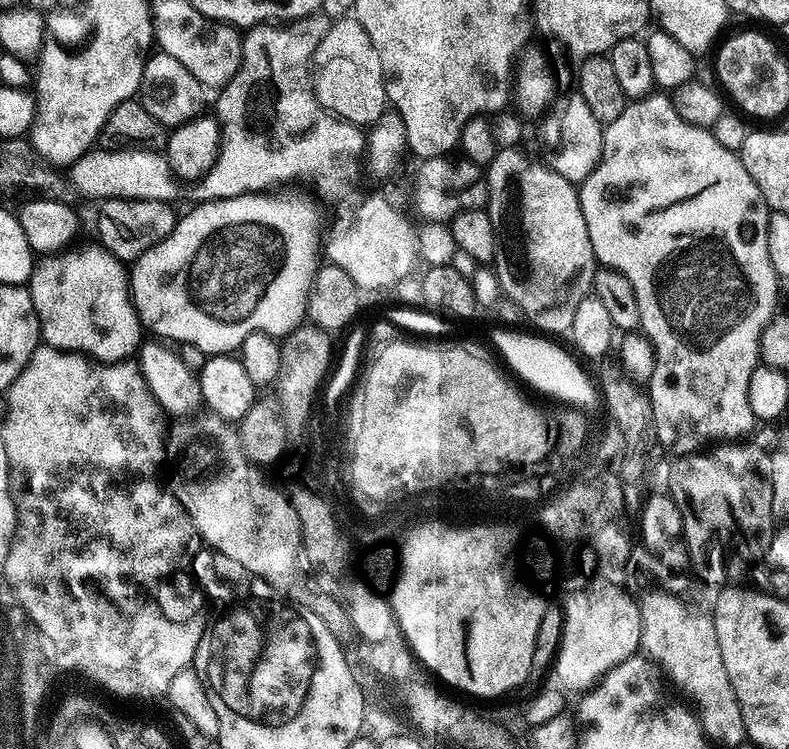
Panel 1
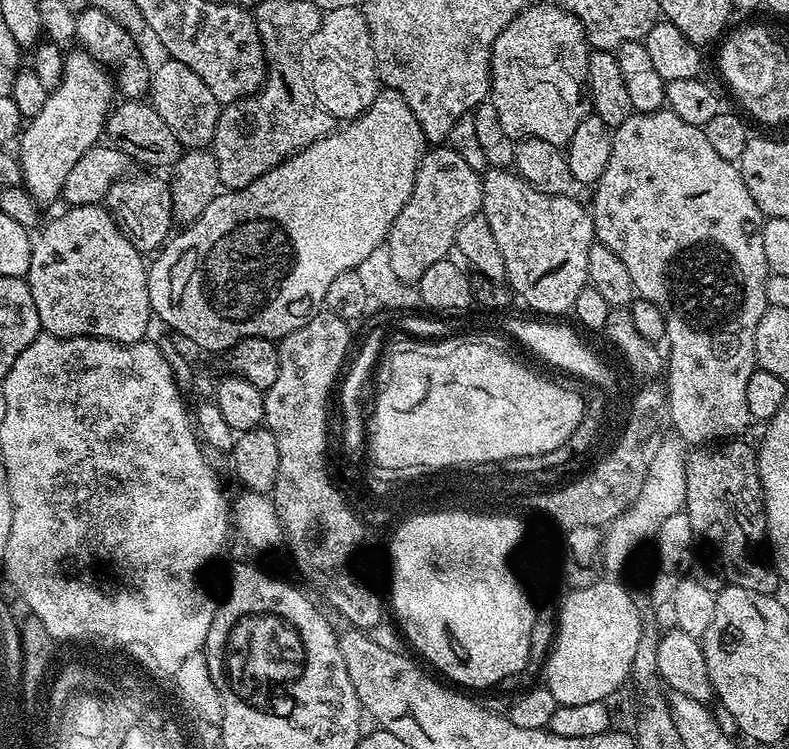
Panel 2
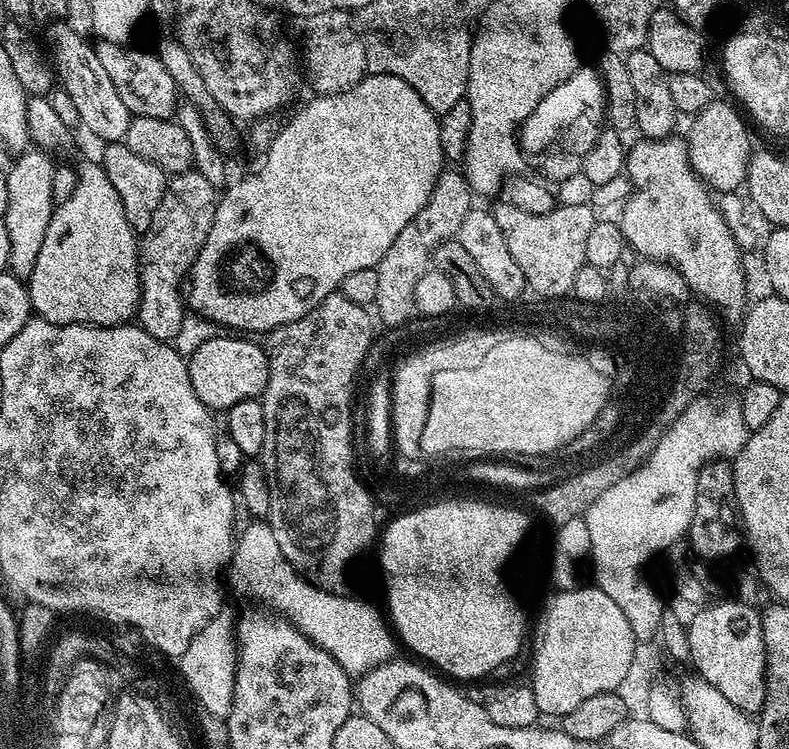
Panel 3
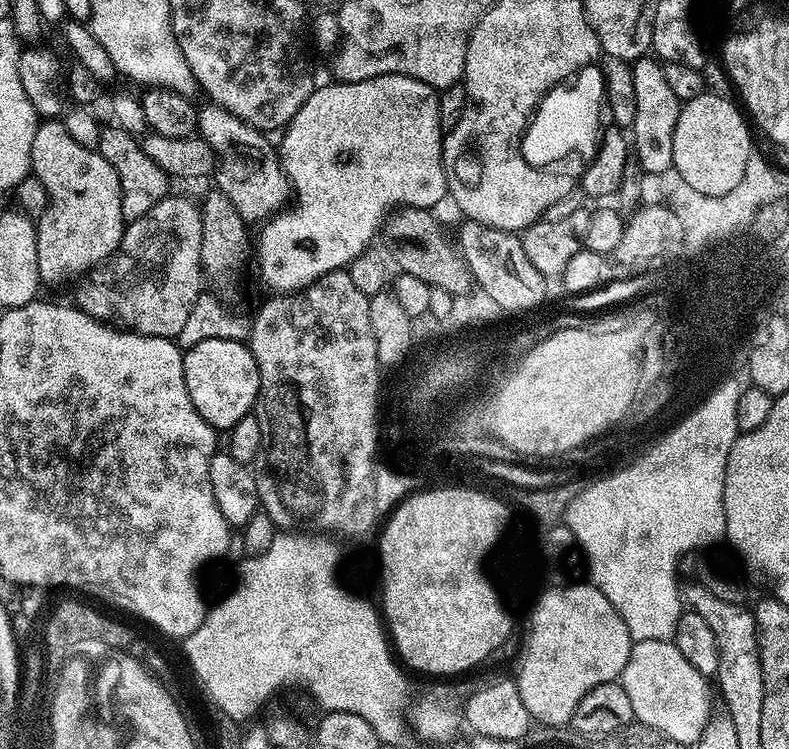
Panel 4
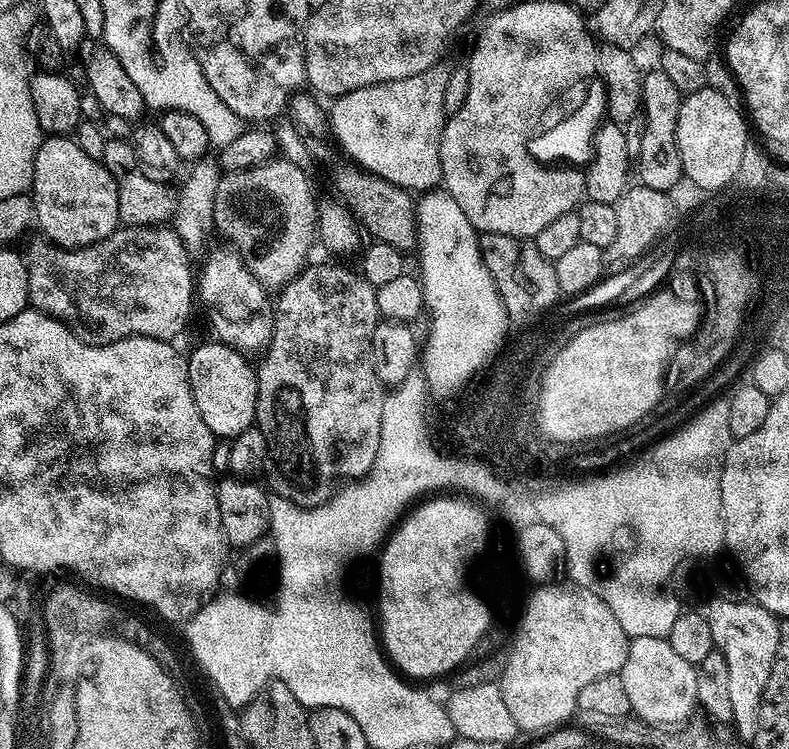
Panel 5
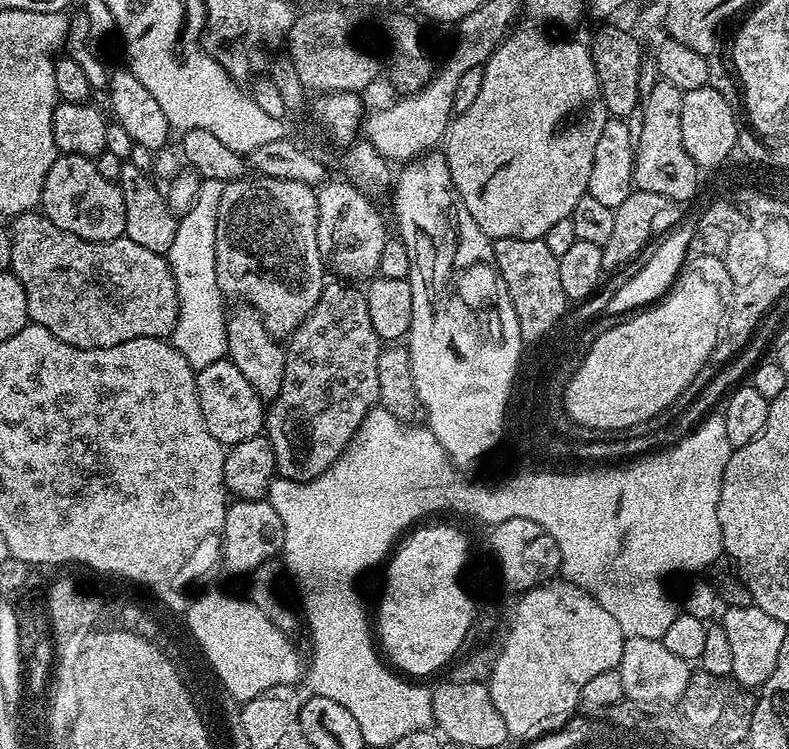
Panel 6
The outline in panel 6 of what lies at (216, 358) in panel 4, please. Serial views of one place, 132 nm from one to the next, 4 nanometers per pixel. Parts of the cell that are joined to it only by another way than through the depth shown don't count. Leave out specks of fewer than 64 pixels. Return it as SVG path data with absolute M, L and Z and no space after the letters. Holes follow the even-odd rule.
M225 358L199 369L196 372L196 389L206 430L210 430L210 434L214 434L220 444L231 446L246 442L246 438L254 438L265 431L265 401L250 386L232 359Z

